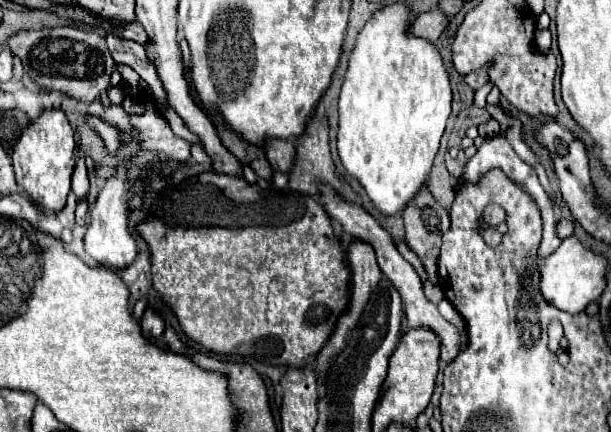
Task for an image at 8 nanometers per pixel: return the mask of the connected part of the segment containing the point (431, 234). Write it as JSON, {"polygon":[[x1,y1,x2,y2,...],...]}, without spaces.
{"polygon":[[426,185,404,207,404,225,406,225,406,243,424,261,424,267,430,273,430,281,438,283,436,267,438,267,440,237,444,235,444,231,448,231,450,217,448,211,436,203]]}

